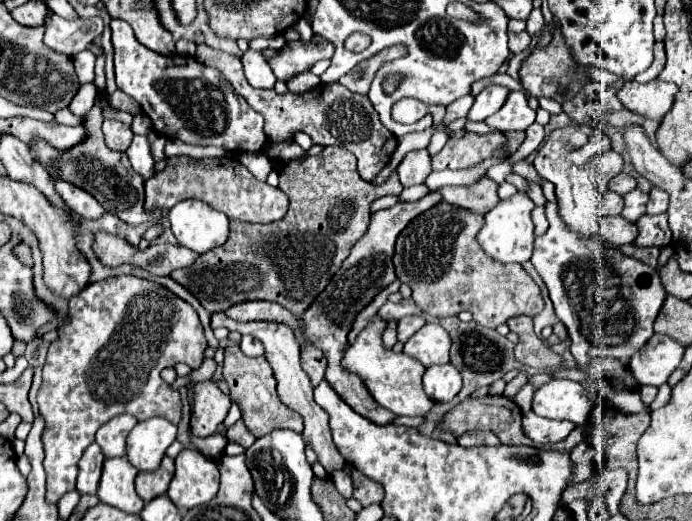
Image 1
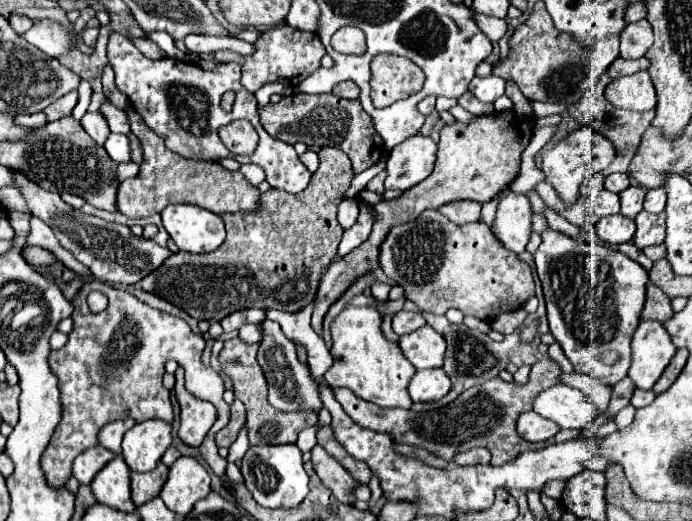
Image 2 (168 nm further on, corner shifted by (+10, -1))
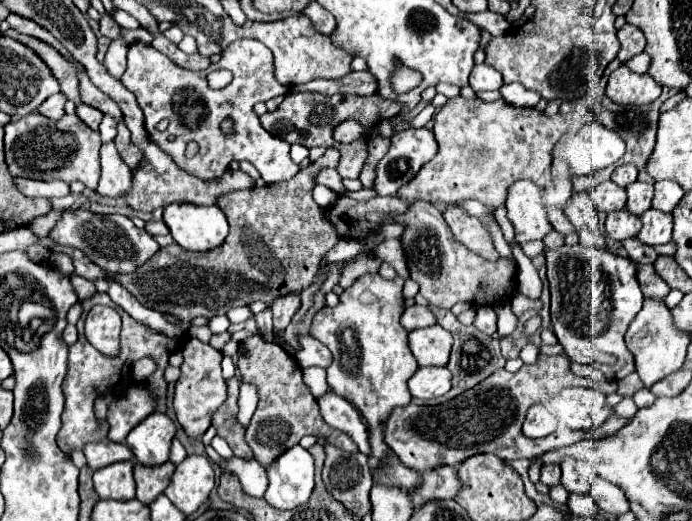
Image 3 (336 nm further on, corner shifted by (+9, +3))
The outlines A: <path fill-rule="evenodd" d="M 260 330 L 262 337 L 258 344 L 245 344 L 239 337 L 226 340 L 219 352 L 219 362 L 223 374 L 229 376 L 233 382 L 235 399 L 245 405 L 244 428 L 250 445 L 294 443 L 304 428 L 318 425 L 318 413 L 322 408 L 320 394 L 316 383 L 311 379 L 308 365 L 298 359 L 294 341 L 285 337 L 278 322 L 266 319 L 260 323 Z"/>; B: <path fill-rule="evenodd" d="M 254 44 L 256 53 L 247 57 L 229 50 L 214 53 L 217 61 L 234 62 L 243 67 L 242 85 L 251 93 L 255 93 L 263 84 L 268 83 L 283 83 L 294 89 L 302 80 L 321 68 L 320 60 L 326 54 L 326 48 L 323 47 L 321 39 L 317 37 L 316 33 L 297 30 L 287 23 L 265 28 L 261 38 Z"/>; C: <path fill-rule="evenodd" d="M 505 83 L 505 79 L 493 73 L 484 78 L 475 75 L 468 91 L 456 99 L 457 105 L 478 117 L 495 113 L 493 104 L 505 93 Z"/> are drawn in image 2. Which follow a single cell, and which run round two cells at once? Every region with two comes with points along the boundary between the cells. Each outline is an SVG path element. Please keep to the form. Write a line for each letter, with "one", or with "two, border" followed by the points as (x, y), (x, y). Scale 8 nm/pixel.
A: two, border (258, 344), (256, 360), (266, 381), (267, 401), (283, 411), (311, 410), (317, 413)
B: one
C: two, border (468, 91), (479, 102), (492, 105)

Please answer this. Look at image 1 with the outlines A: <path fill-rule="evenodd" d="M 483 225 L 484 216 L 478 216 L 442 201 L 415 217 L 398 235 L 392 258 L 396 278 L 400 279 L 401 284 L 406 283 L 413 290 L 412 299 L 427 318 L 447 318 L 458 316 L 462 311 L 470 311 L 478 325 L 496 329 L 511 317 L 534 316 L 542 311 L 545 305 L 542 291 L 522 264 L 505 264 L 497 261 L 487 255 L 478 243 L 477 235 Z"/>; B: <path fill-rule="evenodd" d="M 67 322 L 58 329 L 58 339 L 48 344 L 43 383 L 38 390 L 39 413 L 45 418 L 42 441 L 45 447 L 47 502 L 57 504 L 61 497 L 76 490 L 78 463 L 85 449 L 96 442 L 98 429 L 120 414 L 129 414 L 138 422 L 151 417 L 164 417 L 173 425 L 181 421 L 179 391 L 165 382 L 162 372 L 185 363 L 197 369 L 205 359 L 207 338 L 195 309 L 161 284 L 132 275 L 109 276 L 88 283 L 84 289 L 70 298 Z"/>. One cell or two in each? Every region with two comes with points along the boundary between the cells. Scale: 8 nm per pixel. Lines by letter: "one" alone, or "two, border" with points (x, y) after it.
A: one
B: one

